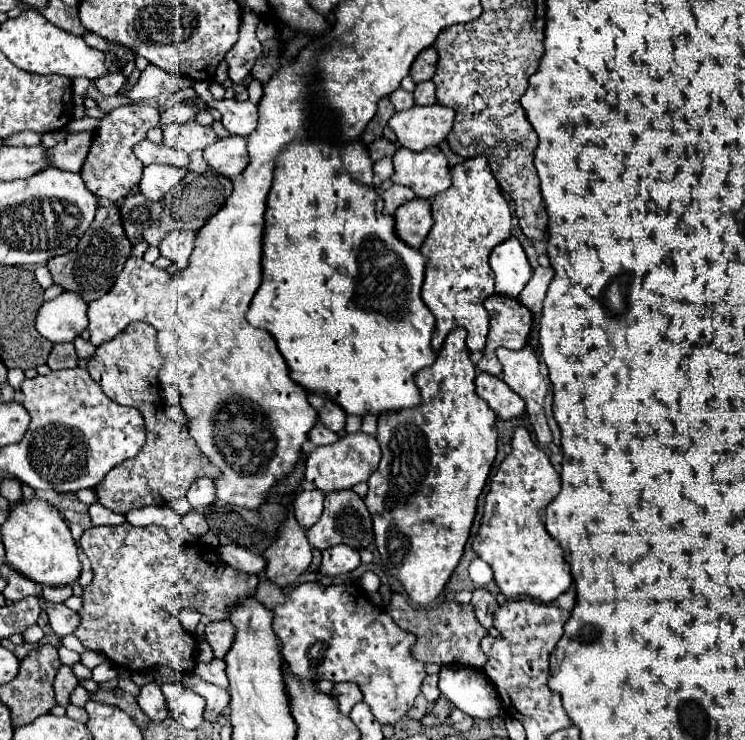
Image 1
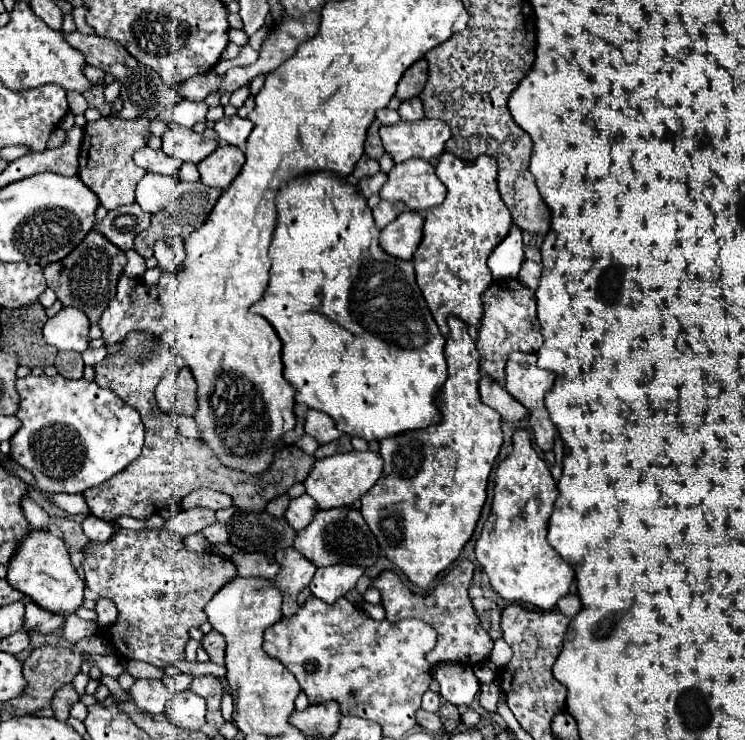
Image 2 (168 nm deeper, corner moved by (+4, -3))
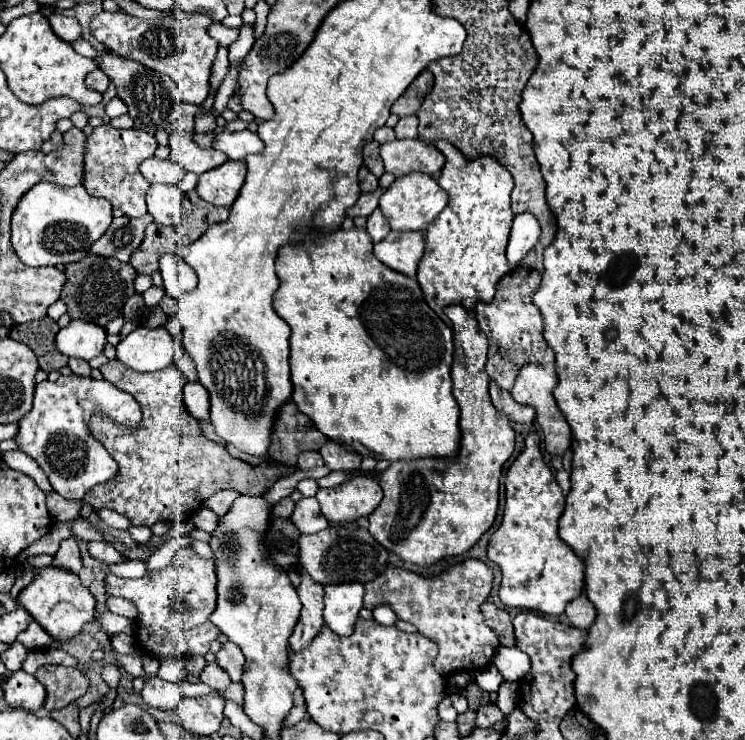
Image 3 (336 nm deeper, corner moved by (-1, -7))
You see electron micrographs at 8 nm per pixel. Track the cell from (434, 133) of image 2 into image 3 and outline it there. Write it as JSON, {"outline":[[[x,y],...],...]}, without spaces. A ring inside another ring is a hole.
{"outline":[[[394,140],[380,146],[380,156],[384,170],[396,178],[412,172],[436,176],[444,166],[444,156],[432,144],[422,140]]]}

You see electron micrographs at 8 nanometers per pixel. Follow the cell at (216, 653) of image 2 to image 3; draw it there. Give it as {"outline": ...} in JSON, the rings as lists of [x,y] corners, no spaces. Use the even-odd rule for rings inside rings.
{"outline":[[[226,642],[222,646],[222,650],[216,654],[216,662],[230,674],[232,682],[240,682],[242,680],[242,672],[244,672],[244,654],[240,652],[240,648],[232,642]]]}

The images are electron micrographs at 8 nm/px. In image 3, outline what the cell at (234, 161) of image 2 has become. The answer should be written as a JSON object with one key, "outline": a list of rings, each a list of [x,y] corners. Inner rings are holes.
{"outline":[[[228,160],[226,164],[214,168],[214,172],[206,172],[206,176],[200,176],[196,192],[202,200],[214,206],[230,208],[238,198],[244,176],[246,164],[240,160]]]}

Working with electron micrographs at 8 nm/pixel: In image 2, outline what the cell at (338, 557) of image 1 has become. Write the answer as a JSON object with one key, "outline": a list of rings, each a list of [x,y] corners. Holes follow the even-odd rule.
{"outline":[[[331,564],[325,568],[317,568],[309,588],[313,596],[333,602],[339,596],[345,596],[351,588],[355,588],[357,580],[363,576],[363,568],[353,564]]]}

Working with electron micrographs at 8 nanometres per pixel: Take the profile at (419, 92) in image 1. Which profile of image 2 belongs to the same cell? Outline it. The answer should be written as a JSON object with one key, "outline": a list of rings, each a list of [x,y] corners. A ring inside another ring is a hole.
{"outline":[[[415,96],[415,98],[409,98],[409,100],[405,100],[401,106],[399,106],[399,116],[401,116],[401,120],[419,120],[419,118],[423,118],[423,102],[421,102],[421,98],[419,96]]]}

